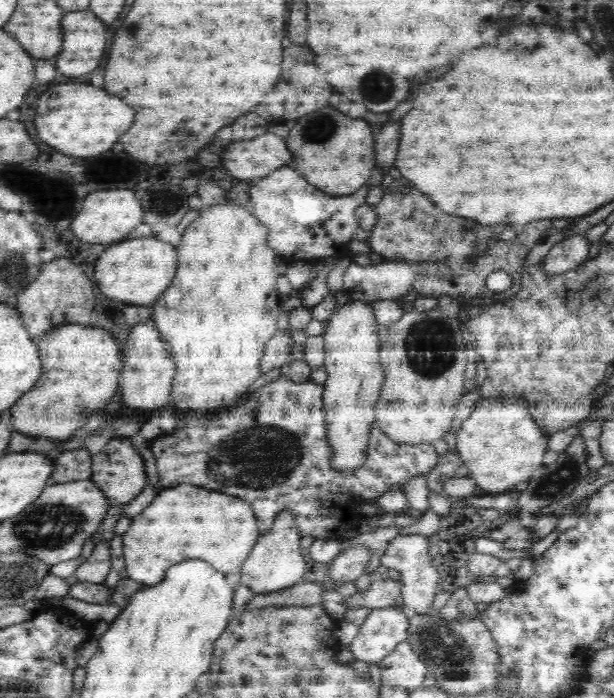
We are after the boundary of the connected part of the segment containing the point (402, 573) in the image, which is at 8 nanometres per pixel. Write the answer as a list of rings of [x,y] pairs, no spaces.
[[[419,534],[398,535],[388,544],[386,552],[379,560],[382,566],[388,567],[393,574],[400,577],[403,585],[401,589],[403,608],[413,618],[431,612],[434,598],[440,592],[439,575],[432,564],[432,558],[428,555],[428,543],[431,540],[432,536]]]

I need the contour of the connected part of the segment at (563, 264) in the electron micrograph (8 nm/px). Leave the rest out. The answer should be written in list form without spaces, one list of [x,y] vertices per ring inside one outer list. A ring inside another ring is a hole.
[[[574,234],[555,244],[541,261],[544,274],[554,276],[575,269],[588,258],[590,242],[583,234]]]

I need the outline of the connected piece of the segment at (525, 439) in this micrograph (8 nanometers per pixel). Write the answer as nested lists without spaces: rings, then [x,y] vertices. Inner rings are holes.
[[[484,396],[456,432],[457,452],[470,469],[469,476],[476,478],[478,490],[485,494],[513,490],[516,484],[528,481],[533,472],[544,465],[542,460],[550,436],[532,420],[526,402],[520,396]]]

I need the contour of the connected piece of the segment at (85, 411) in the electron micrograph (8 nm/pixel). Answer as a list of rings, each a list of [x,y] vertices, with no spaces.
[[[67,324],[52,330],[48,336],[34,340],[40,348],[42,376],[36,386],[12,406],[14,428],[22,434],[64,440],[84,426],[88,416],[98,414],[118,390],[118,376],[124,362],[120,344],[102,328]]]

